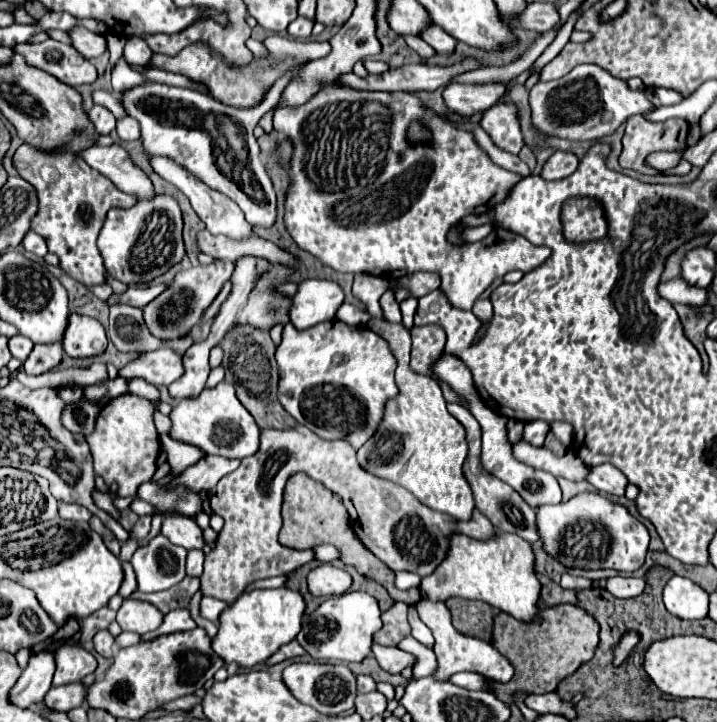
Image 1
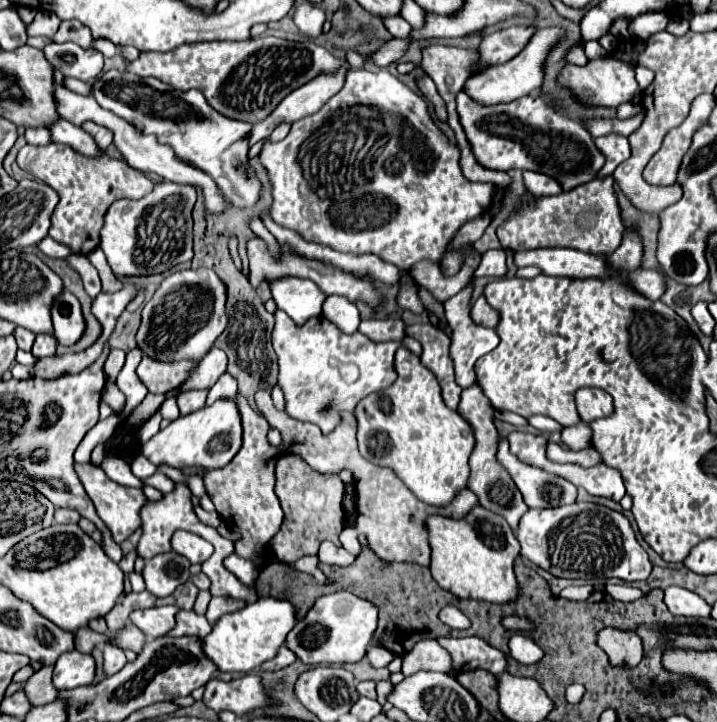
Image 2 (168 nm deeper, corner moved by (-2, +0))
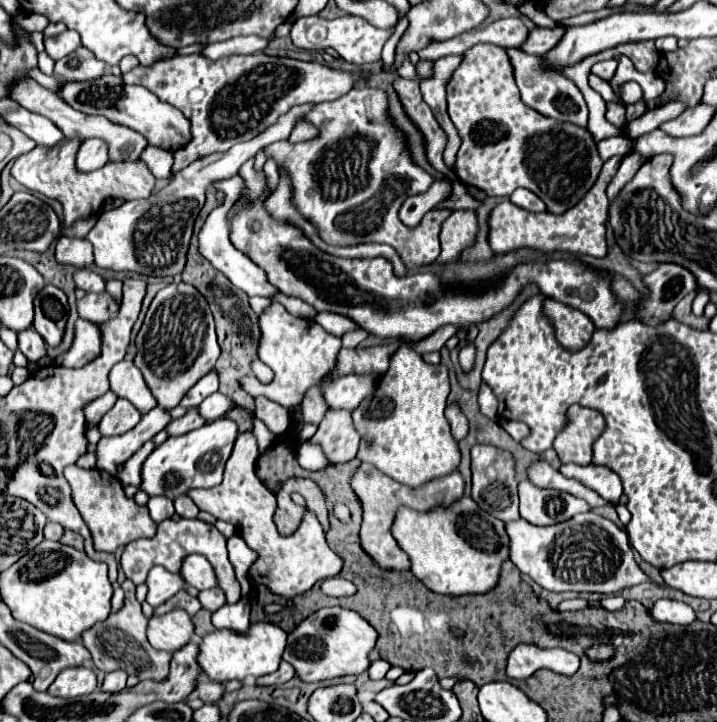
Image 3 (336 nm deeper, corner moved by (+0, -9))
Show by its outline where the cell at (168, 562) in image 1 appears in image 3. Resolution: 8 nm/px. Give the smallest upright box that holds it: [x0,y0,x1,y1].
[146,567,184,607]

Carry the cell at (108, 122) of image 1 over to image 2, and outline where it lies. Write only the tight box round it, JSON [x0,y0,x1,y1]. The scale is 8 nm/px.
[82,122,114,150]

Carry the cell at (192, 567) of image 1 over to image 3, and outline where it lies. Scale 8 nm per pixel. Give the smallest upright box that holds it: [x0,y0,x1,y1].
[198,587,226,613]

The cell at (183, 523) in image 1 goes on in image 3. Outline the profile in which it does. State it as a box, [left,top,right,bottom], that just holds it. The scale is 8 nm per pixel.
[182,555,218,591]

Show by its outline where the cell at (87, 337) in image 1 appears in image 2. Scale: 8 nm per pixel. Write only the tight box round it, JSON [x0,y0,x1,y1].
[52,290,86,346]

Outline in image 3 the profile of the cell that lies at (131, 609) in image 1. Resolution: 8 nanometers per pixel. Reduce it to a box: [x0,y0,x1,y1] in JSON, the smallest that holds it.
[148,609,194,653]

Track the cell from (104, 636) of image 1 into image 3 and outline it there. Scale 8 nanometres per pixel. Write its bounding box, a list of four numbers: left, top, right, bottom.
[100,671,128,693]

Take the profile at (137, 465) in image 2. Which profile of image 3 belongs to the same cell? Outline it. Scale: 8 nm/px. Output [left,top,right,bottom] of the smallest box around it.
[118,441,154,485]

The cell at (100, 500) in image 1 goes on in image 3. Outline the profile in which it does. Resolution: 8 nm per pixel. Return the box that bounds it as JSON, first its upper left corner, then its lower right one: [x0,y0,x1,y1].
[66,465,156,553]

